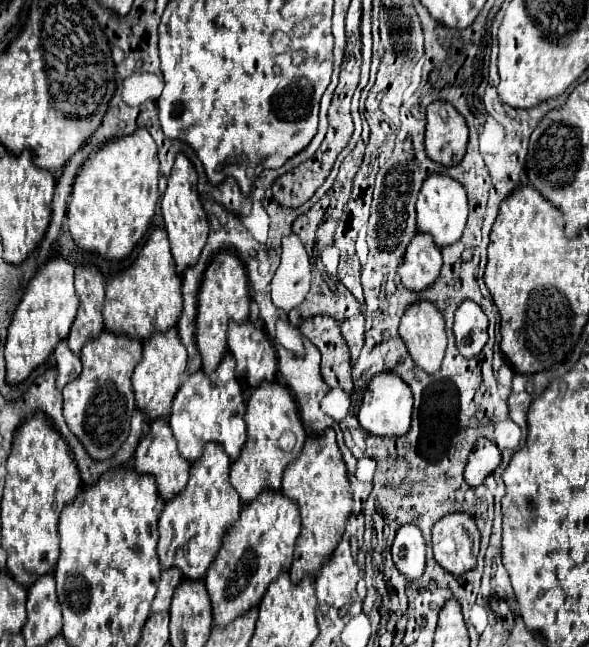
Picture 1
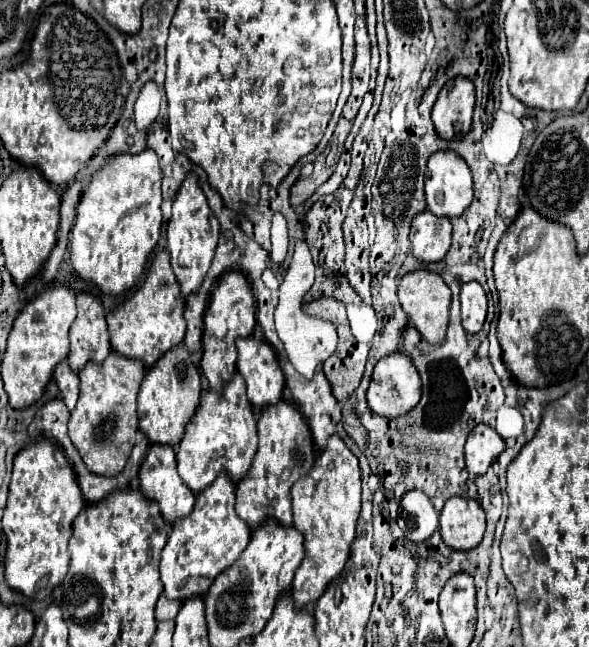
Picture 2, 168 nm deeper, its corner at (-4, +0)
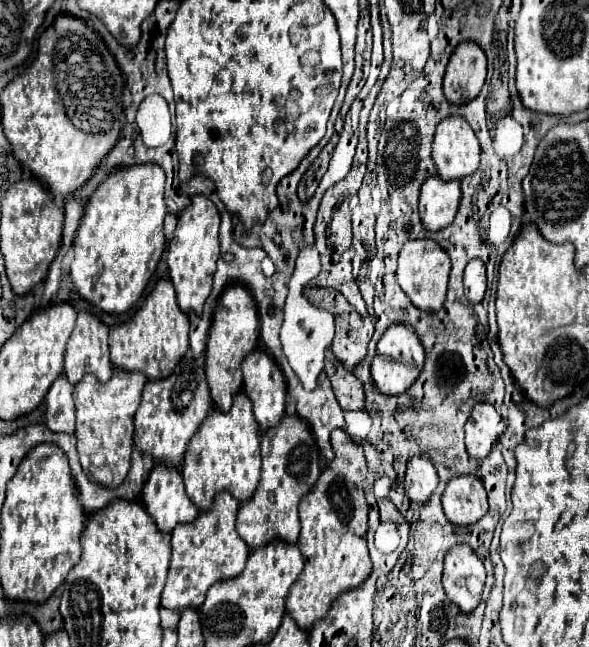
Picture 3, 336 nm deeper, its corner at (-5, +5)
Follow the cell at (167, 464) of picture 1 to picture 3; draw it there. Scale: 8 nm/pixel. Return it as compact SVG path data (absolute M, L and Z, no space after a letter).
M155 464L143 486L143 506L161 532L197 518L199 508L189 500L181 472L175 466Z

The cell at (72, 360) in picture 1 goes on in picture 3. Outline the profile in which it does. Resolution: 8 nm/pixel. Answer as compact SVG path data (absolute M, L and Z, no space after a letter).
M61 374L45 396L47 412L45 422L53 432L73 434L75 430L75 406L73 406L73 384Z

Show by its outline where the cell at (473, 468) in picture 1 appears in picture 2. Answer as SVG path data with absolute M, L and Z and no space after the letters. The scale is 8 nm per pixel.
M486 423L476 425L464 445L466 467L474 475L486 473L486 469L496 461L496 457L504 451L504 439Z

